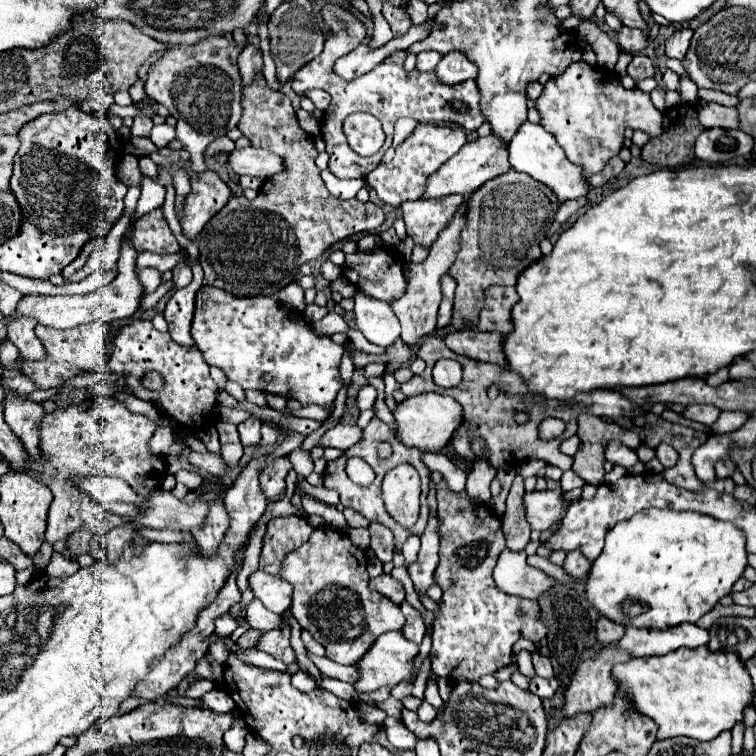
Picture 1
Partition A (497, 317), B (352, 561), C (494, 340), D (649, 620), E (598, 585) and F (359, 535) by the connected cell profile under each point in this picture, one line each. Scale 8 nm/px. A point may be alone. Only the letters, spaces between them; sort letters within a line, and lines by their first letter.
A
B
C
D E
F

